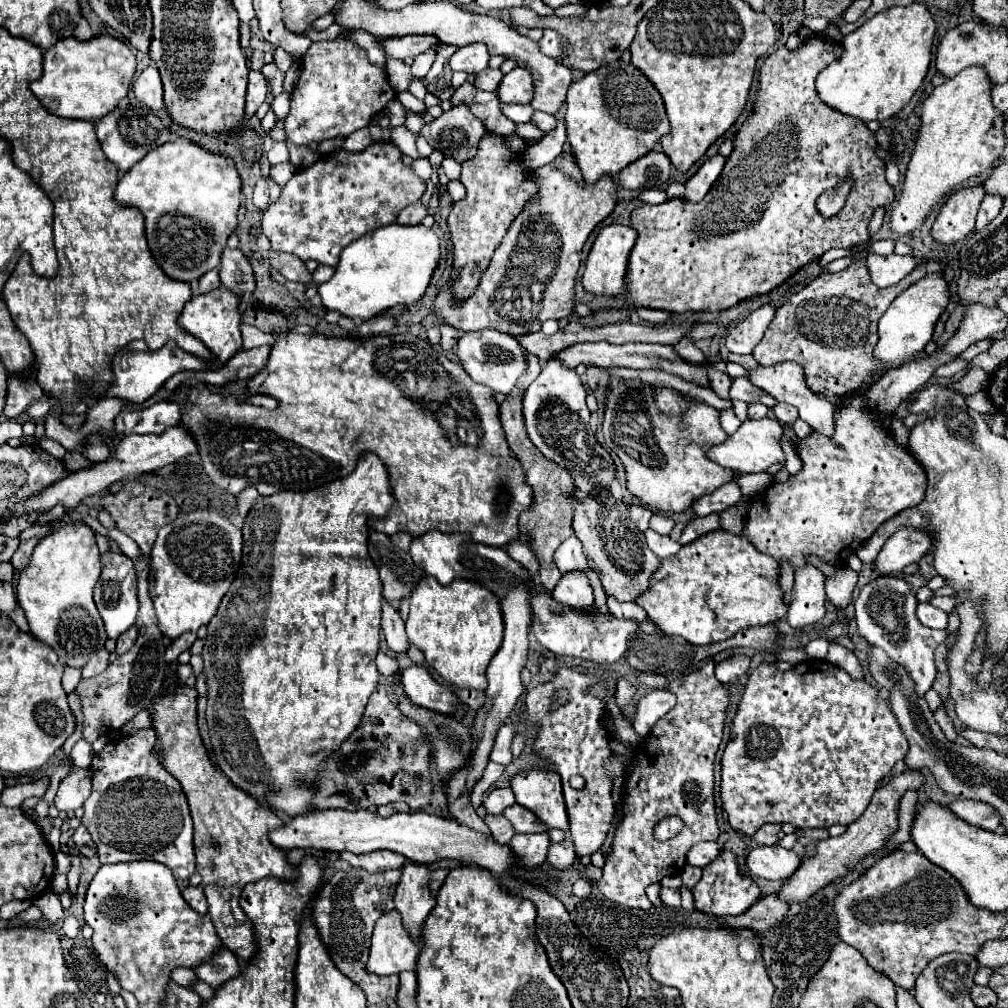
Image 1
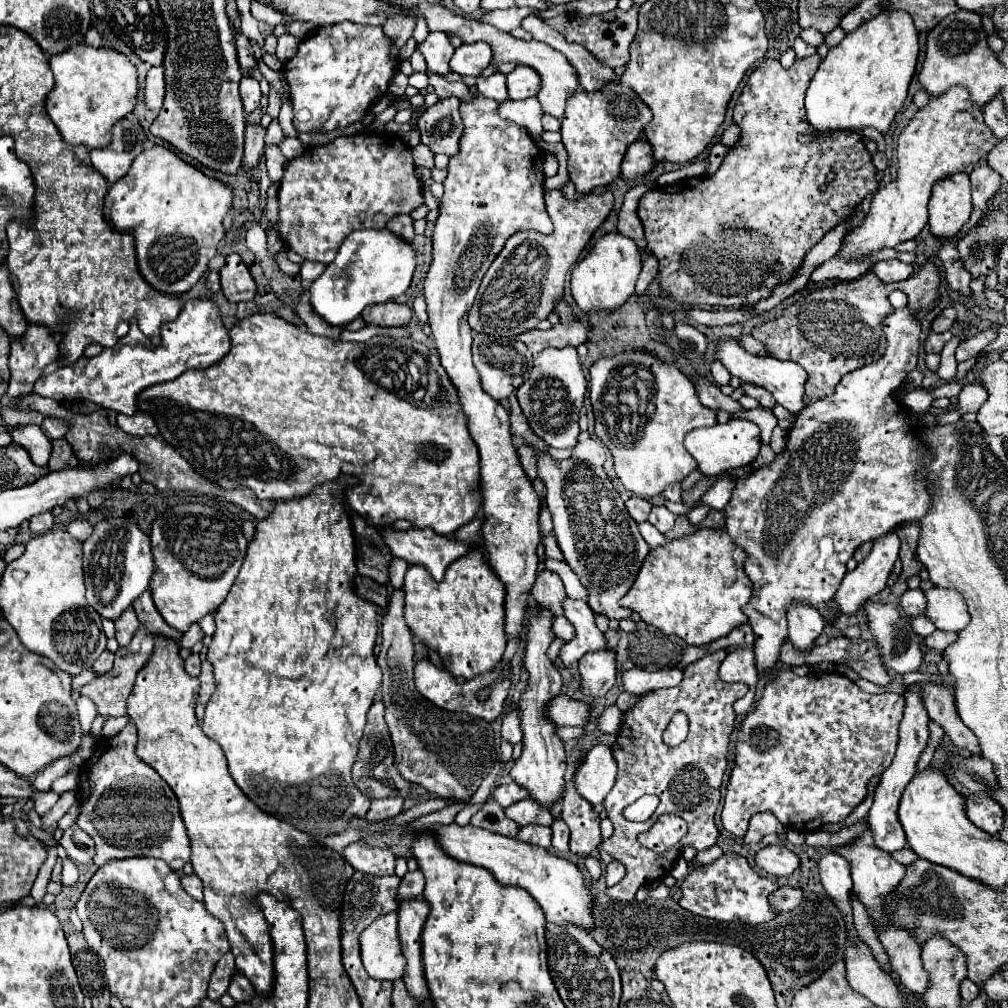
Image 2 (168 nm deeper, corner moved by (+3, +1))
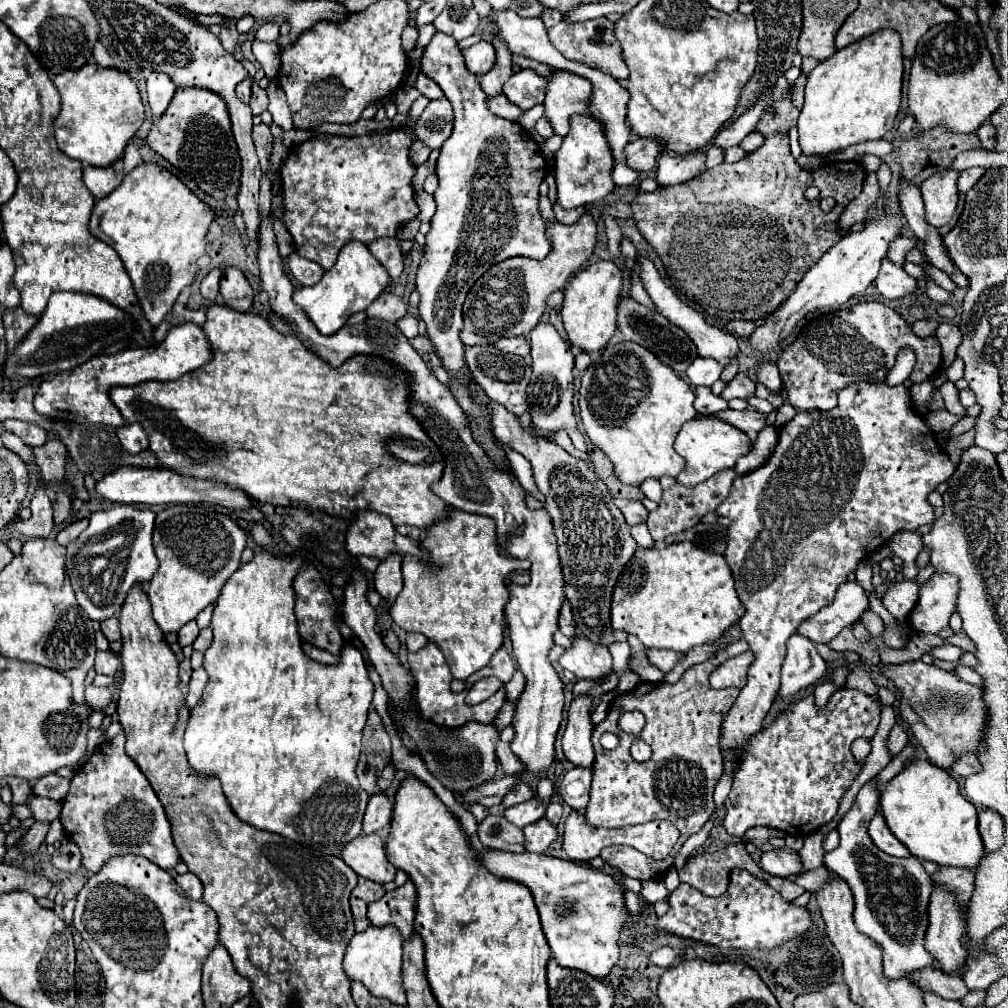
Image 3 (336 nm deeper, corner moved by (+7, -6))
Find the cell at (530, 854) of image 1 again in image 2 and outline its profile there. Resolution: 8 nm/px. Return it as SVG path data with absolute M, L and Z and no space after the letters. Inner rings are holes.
M526 826L526 828L520 828L516 838L520 842L526 842L526 844L534 844L534 846L540 846L540 848L550 848L552 830L544 828L544 826Z

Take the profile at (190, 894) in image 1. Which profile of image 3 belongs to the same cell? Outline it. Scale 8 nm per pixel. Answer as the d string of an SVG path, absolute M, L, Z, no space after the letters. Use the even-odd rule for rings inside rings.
M184 873L184 875L176 875L174 877L176 879L176 883L180 885L180 889L188 895L188 897L192 897L192 899L202 899L202 883L200 883L200 879L194 875L194 873Z

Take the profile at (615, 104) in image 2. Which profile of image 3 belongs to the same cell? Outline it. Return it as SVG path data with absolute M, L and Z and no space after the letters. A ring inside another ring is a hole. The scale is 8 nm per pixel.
M576 117L570 121L570 133L564 137L560 151L554 157L554 177L558 189L558 203L564 209L576 209L602 201L612 189L614 181L610 177L614 159L606 149L606 137L602 137L602 125L592 117Z

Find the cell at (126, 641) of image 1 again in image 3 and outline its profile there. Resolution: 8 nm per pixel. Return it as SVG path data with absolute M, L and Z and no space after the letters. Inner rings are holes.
M110 617L110 619L102 621L100 625L102 625L102 633L106 635L108 641L120 641L120 623L118 623L118 617Z

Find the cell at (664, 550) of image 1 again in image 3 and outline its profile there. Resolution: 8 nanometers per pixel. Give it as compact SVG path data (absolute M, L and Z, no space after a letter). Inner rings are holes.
M640 523L640 525L630 527L630 533L632 533L632 537L634 537L634 541L638 543L638 547L640 547L640 549L654 547L654 541L652 541L652 537L650 537L650 531L648 531L646 523Z

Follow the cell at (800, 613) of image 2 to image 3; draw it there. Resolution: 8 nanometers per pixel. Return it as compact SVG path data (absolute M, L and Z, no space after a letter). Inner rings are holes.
M798 635L790 637L788 653L782 663L782 683L776 693L776 699L792 699L798 691L822 681L826 677L826 671L826 661L818 655L810 639Z

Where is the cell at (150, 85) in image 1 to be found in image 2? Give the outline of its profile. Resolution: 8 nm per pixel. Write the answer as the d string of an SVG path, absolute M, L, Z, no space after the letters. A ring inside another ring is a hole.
M162 66L150 68L144 82L144 102L148 110L160 110L164 100L164 70Z

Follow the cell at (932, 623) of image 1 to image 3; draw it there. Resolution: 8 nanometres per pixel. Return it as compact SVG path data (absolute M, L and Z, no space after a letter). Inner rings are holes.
M904 579L882 593L882 603L898 621L906 621L918 601L918 591L920 585L916 581Z

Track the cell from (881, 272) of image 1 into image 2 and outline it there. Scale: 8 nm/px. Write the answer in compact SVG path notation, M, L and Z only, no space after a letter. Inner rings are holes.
M884 260L884 262L876 262L872 266L872 272L886 284L902 282L912 274L912 264L904 264L900 260Z

